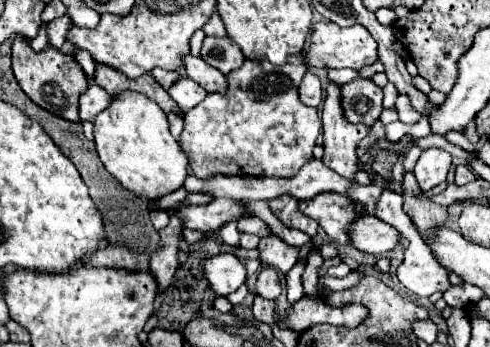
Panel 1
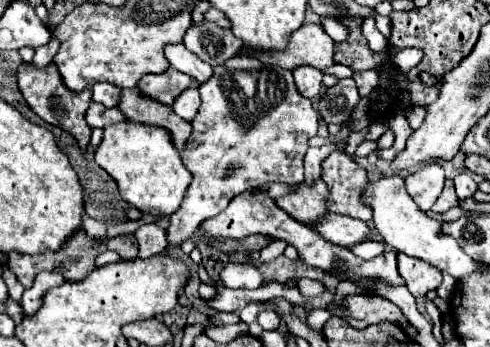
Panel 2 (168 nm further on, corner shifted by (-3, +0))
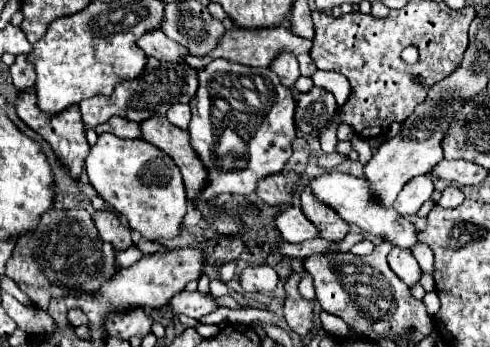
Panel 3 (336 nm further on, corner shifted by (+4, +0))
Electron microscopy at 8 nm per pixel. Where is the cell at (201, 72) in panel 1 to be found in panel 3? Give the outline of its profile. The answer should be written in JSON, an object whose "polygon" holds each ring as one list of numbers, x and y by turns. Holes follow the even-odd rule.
{"polygon":[[149,30,139,40,137,46,157,60,183,60,185,50,175,40,167,38,161,30]]}

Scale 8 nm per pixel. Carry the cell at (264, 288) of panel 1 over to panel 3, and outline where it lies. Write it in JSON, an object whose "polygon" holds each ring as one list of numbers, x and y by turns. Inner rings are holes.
{"polygon":[[179,292,171,298,169,302,169,312,173,316,191,316,191,318,201,318,217,308,213,296,203,296,201,292]]}

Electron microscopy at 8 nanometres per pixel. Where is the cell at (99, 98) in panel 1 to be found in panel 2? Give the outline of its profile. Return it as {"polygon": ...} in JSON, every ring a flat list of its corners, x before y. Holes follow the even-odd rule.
{"polygon":[[92,102,86,112,86,122,90,128,104,128,120,120,126,120,126,118,118,108,104,108,104,104,98,104,98,102]]}

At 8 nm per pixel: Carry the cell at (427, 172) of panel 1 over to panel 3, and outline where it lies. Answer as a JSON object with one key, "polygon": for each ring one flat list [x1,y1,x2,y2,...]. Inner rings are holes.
{"polygon":[[427,174,417,176,417,178,409,180,409,184,405,184,405,188,399,192,397,200,393,202,393,208,401,216,415,216,417,210,423,206,423,202,429,200,431,194,433,194,431,178]]}

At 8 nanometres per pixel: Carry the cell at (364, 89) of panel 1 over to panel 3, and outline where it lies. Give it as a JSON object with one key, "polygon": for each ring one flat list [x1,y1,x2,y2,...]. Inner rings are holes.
{"polygon":[[311,88,305,94,299,94,295,108,295,128,303,134,317,132,319,126,327,124,335,114,337,102,331,92,323,88]]}

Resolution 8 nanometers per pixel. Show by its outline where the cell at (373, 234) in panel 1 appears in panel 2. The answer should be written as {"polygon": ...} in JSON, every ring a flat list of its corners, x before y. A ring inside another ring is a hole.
{"polygon":[[342,214,324,216,320,222,314,224,314,230,318,230,332,244,346,246,346,248,352,248,360,242,370,240,370,234,372,234,368,222,354,220,354,218,342,216]]}

